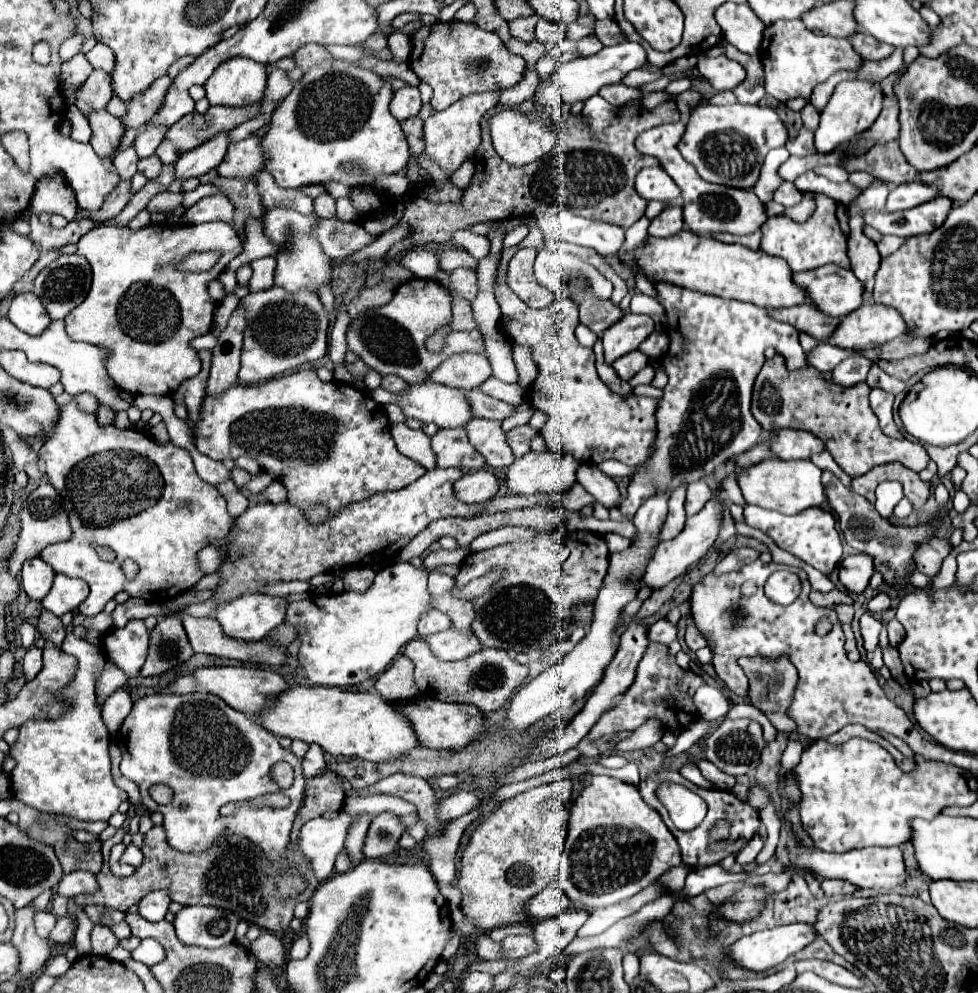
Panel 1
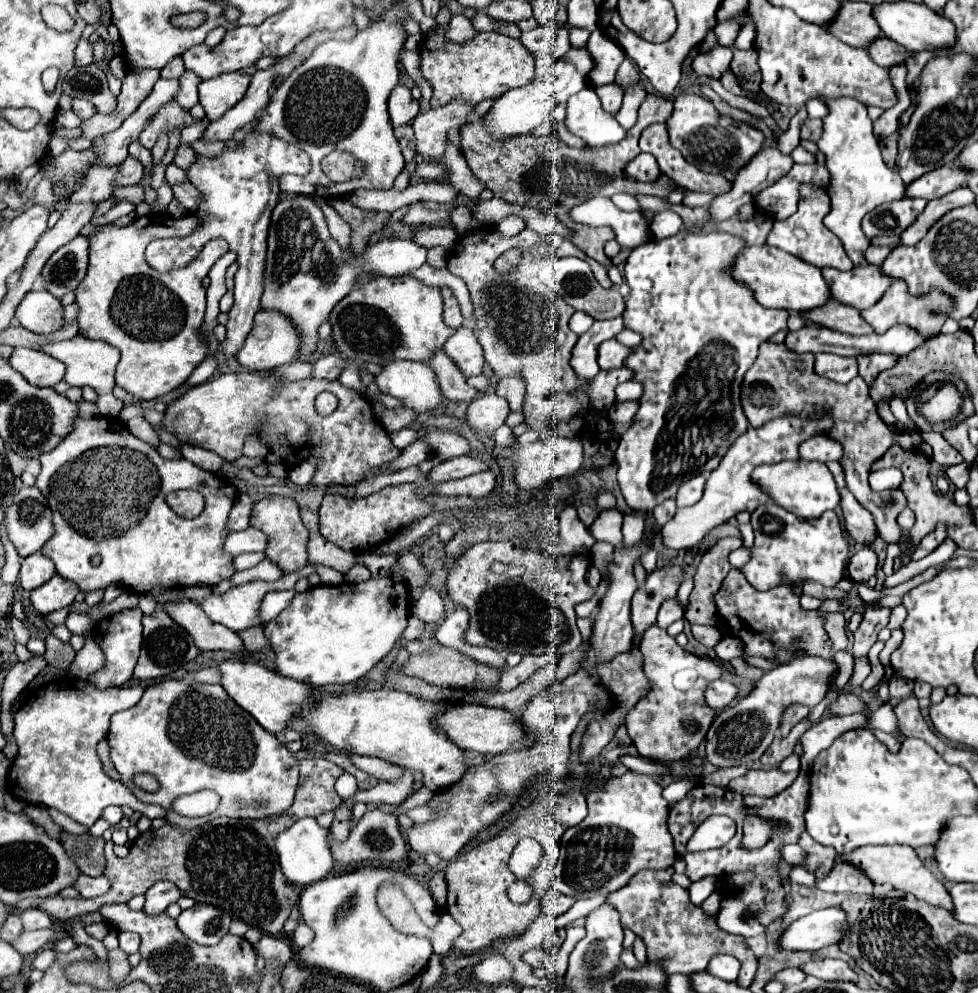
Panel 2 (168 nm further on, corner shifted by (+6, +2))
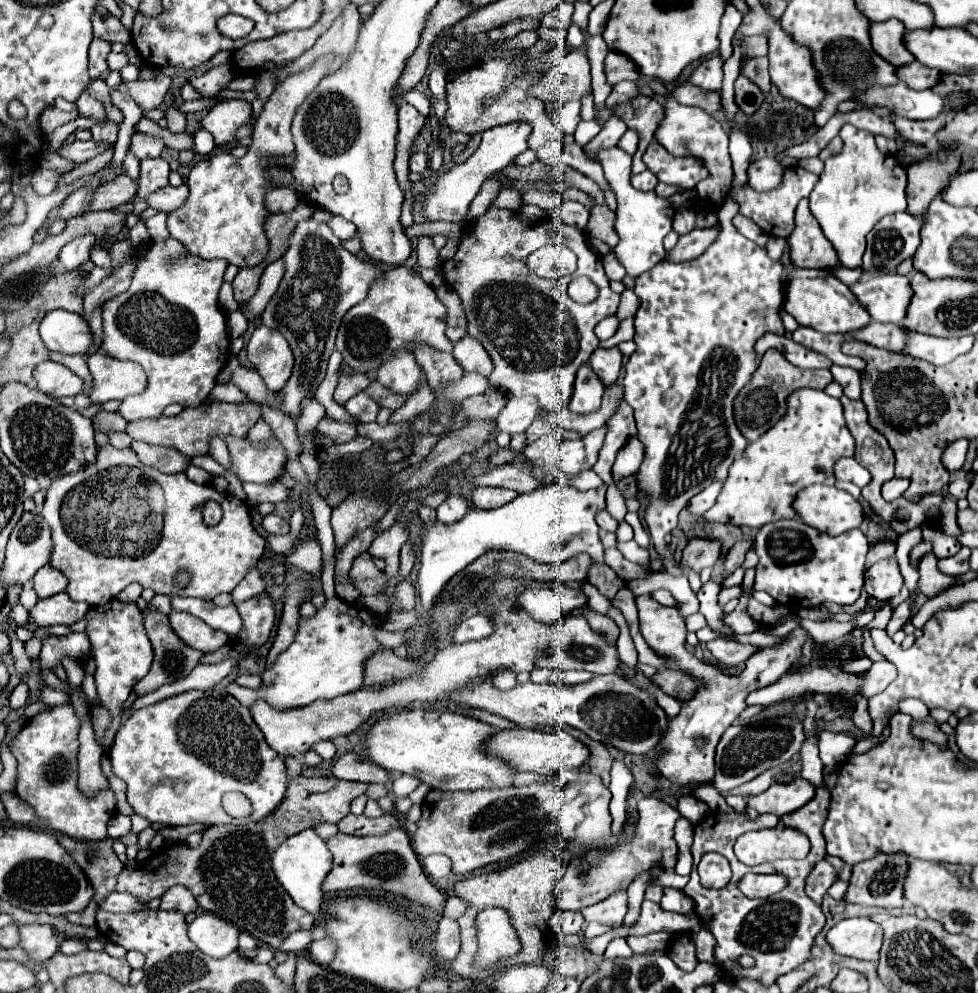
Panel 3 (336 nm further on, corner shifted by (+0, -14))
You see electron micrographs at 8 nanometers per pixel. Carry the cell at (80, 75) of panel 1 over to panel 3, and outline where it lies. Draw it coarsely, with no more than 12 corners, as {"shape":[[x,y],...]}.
{"shape":[[94,38],[90,44],[90,78],[108,70],[110,42]]}

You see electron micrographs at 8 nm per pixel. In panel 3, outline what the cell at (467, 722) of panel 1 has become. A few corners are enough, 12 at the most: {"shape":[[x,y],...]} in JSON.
{"shape":[[500,730],[490,754],[520,772],[565,778],[590,758],[566,730]]}

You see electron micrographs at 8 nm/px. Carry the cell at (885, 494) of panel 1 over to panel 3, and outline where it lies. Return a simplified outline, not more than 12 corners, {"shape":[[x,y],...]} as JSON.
{"shape":[[892,478],[882,484],[888,502],[900,498],[910,486],[908,478]]}

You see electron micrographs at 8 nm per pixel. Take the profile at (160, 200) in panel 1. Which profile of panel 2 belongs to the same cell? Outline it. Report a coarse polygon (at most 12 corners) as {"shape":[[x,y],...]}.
{"shape":[[144,186],[116,188],[114,198],[134,206],[144,202]]}

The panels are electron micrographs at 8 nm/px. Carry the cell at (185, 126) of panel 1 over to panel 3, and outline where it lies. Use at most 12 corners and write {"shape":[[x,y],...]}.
{"shape":[[142,132],[132,136],[130,150],[138,160],[158,158],[162,138]]}

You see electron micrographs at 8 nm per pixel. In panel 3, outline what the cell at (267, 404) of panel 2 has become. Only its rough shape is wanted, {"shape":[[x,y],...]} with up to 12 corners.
{"shape":[[254,402],[184,408],[178,416],[128,422],[146,444],[208,454],[212,436],[246,436]]}

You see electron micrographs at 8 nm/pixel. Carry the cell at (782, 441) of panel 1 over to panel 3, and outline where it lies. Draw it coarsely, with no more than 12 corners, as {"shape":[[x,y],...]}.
{"shape":[[854,458],[838,460],[836,480],[870,484],[870,472]]}

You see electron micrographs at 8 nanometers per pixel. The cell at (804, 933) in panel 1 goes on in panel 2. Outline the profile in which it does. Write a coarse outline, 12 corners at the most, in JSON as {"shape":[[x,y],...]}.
{"shape":[[842,908],[794,920],[780,950],[820,950],[838,944]]}

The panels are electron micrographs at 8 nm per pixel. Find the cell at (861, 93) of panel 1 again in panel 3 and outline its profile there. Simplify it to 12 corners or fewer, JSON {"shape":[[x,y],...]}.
{"shape":[[846,124],[810,210],[842,266],[906,210],[906,176]]}

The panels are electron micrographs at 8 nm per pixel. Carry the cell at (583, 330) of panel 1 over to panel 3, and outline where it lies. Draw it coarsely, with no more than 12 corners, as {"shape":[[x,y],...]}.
{"shape":[[616,314],[596,324],[596,336],[608,340],[616,334],[620,320]]}

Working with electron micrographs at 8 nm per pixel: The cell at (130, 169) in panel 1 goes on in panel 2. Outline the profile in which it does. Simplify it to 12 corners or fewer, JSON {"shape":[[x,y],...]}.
{"shape":[[92,166],[70,202],[110,198],[120,166]]}

